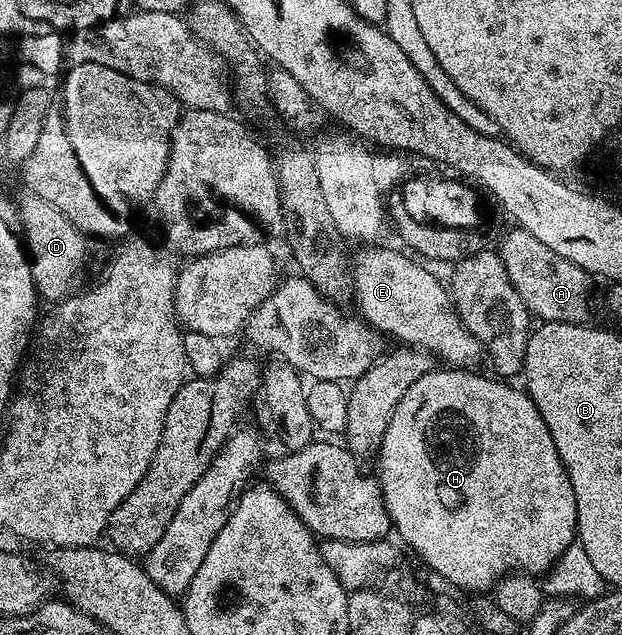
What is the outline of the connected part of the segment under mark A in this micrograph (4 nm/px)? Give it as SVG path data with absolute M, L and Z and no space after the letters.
M513 227L510 230L510 233L501 241L499 254L502 265L509 276L509 281L513 285L514 294L522 297L522 301L529 309L530 314L541 323L558 321L568 325L586 324L590 320L589 281L591 281L591 275L583 267L563 259L563 255L555 255L555 251L551 251L551 247L546 247L545 244L539 243L539 239L535 239L535 235L531 235L525 229Z

